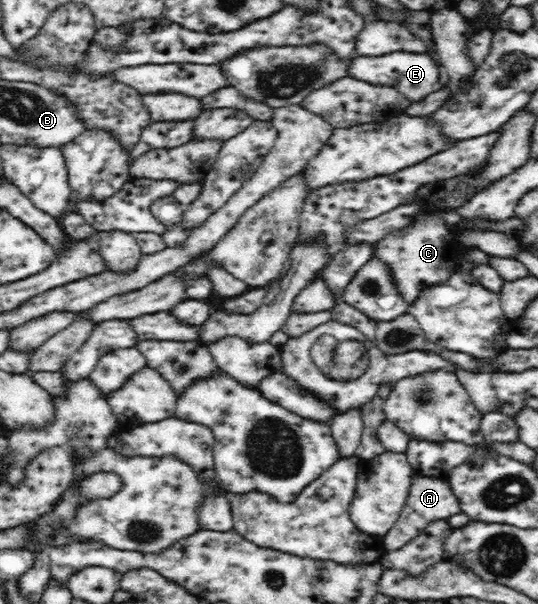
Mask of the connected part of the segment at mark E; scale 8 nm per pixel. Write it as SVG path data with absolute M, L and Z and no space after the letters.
M391 52L383 56L355 56L350 62L348 76L374 84L375 86L393 86L411 102L423 100L427 94L441 88L439 72L433 58L427 54L410 52Z

